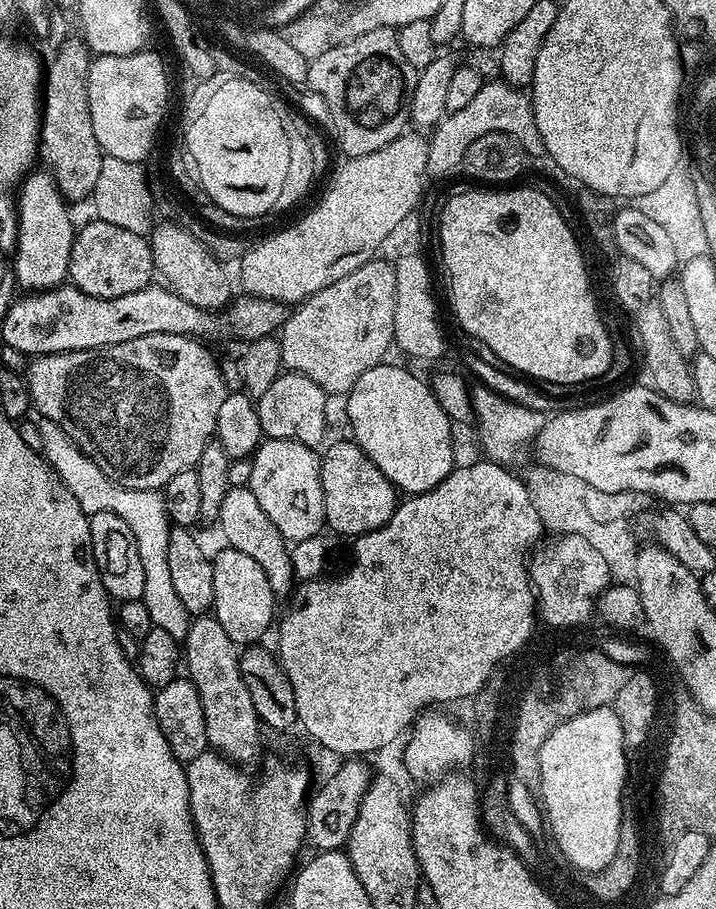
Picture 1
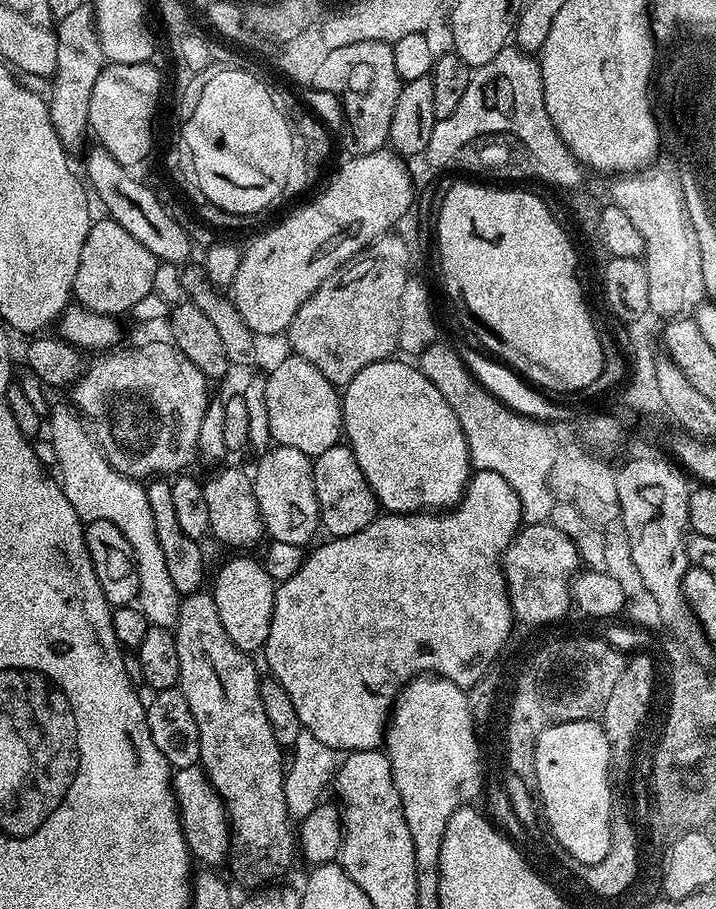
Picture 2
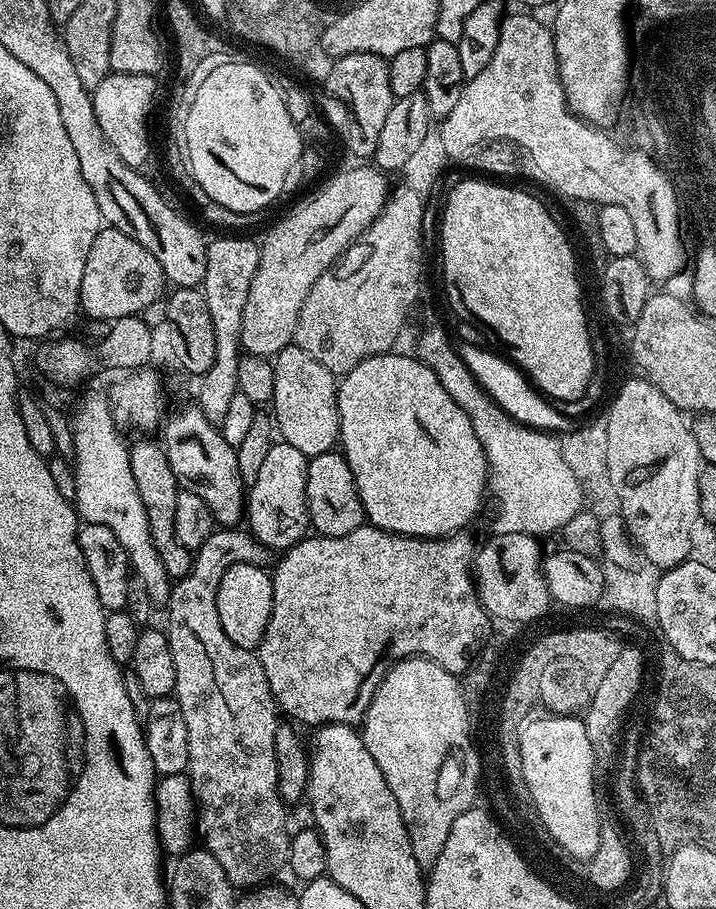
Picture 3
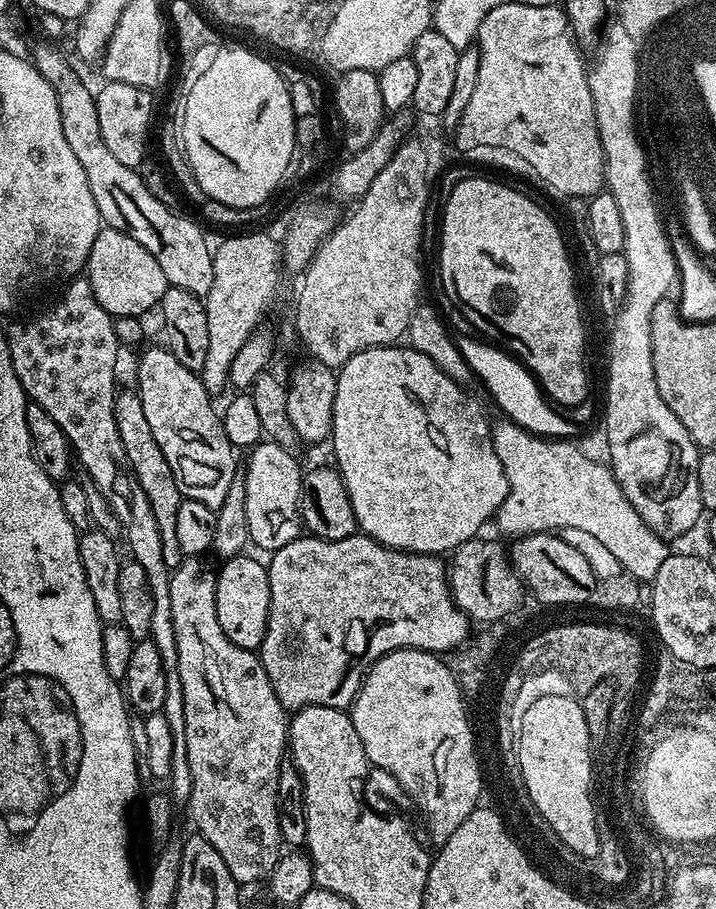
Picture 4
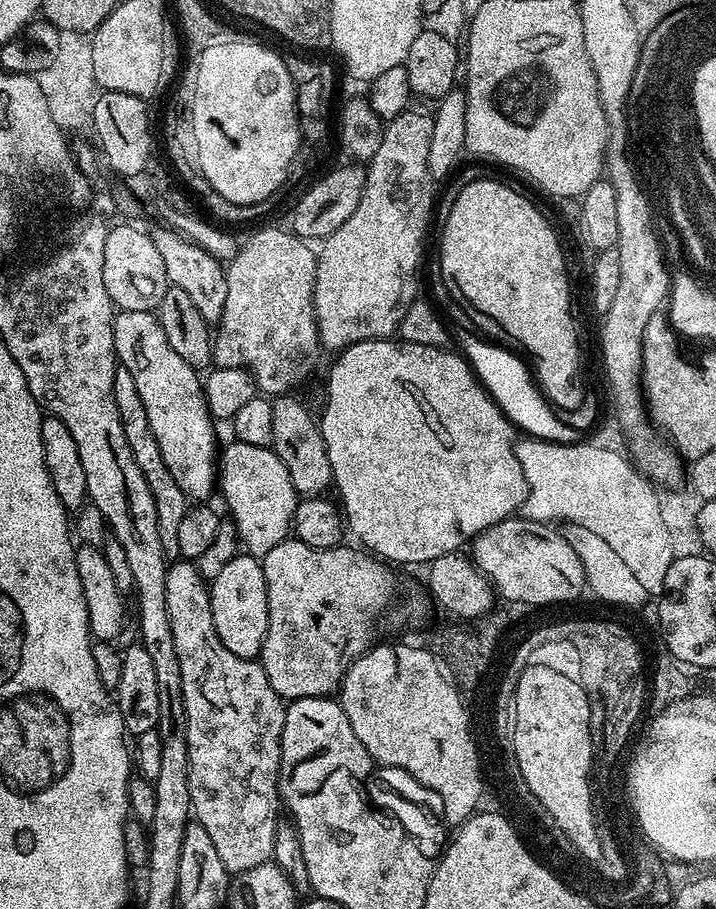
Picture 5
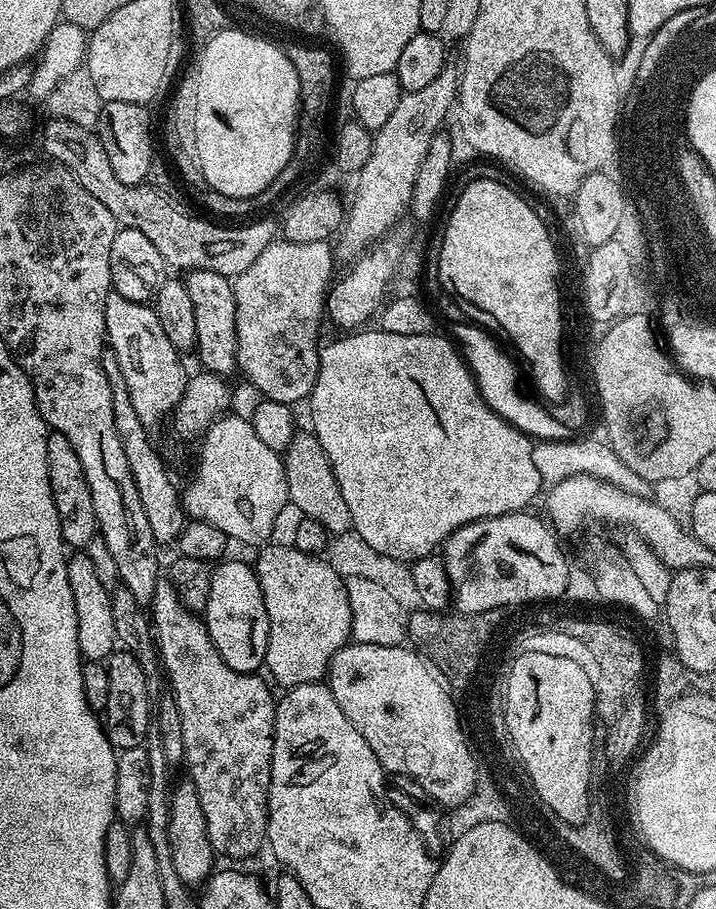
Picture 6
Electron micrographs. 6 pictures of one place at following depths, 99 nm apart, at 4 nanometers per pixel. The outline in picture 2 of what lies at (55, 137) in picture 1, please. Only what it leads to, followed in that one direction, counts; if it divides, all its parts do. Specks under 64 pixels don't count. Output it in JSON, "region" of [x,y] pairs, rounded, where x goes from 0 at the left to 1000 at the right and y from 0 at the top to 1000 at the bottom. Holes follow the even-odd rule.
{"region":[[[120,2],[96,18],[80,23],[78,45],[81,63],[77,81],[70,86],[74,95],[70,103],[67,102],[67,124],[75,138],[75,147],[81,147],[89,164],[96,169],[106,169],[112,162],[119,162],[117,153],[124,153],[126,106],[130,103],[137,81],[148,74],[127,3]]]}

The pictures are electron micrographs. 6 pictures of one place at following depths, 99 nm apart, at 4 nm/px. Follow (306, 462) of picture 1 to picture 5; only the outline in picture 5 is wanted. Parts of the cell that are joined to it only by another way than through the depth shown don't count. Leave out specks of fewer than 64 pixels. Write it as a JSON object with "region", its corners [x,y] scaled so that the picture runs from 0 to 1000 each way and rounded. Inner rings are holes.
{"region":[[[324,486],[318,494],[311,494],[304,506],[304,541],[313,545],[313,554],[318,558],[323,575],[330,579],[334,597],[344,602],[345,611],[366,614],[388,601],[388,596],[404,593],[413,571],[416,547],[411,535],[405,530],[405,521],[399,513],[385,503],[378,493],[349,491],[334,486]]]}

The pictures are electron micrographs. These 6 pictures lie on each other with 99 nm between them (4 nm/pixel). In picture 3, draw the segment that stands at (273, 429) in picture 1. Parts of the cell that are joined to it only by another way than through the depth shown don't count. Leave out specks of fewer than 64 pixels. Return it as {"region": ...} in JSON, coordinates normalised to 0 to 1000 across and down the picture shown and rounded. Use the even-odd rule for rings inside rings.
{"region":[[[412,378],[397,382],[387,392],[381,393],[380,402],[383,407],[383,433],[377,447],[378,450],[383,449],[383,451],[380,450],[380,458],[390,481],[398,487],[415,492],[425,502],[432,504],[462,496],[471,490],[475,480],[471,415],[461,407],[457,407],[450,398],[440,397],[439,394],[433,393],[433,389]]]}

